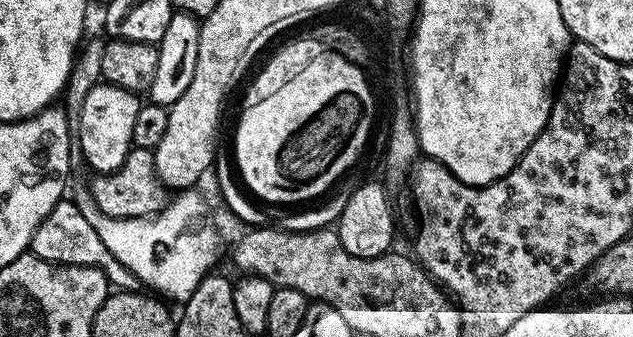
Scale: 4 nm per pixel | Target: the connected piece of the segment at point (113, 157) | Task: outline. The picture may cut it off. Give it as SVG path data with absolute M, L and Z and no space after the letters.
M97 82L84 96L80 104L80 140L78 136L78 152L84 155L84 160L93 169L93 173L113 172L122 166L122 162L128 157L128 150L132 147L132 135L134 134L134 118L138 118L138 110L142 103L141 97L134 92L127 92L113 84Z

